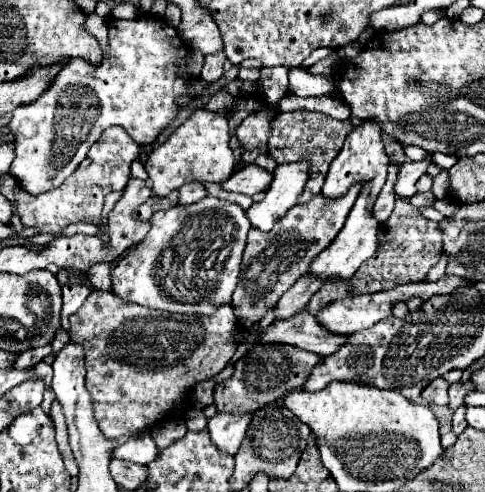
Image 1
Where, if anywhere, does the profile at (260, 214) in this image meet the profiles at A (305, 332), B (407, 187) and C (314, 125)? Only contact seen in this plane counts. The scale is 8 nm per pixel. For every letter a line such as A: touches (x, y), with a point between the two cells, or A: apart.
A: apart
B: apart
C: touches (308, 173)

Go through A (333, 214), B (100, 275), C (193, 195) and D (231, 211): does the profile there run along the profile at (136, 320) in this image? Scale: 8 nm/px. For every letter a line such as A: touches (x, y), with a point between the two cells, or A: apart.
A: touches (234, 314)
B: touches (100, 289)
C: apart
D: touches (165, 310)

